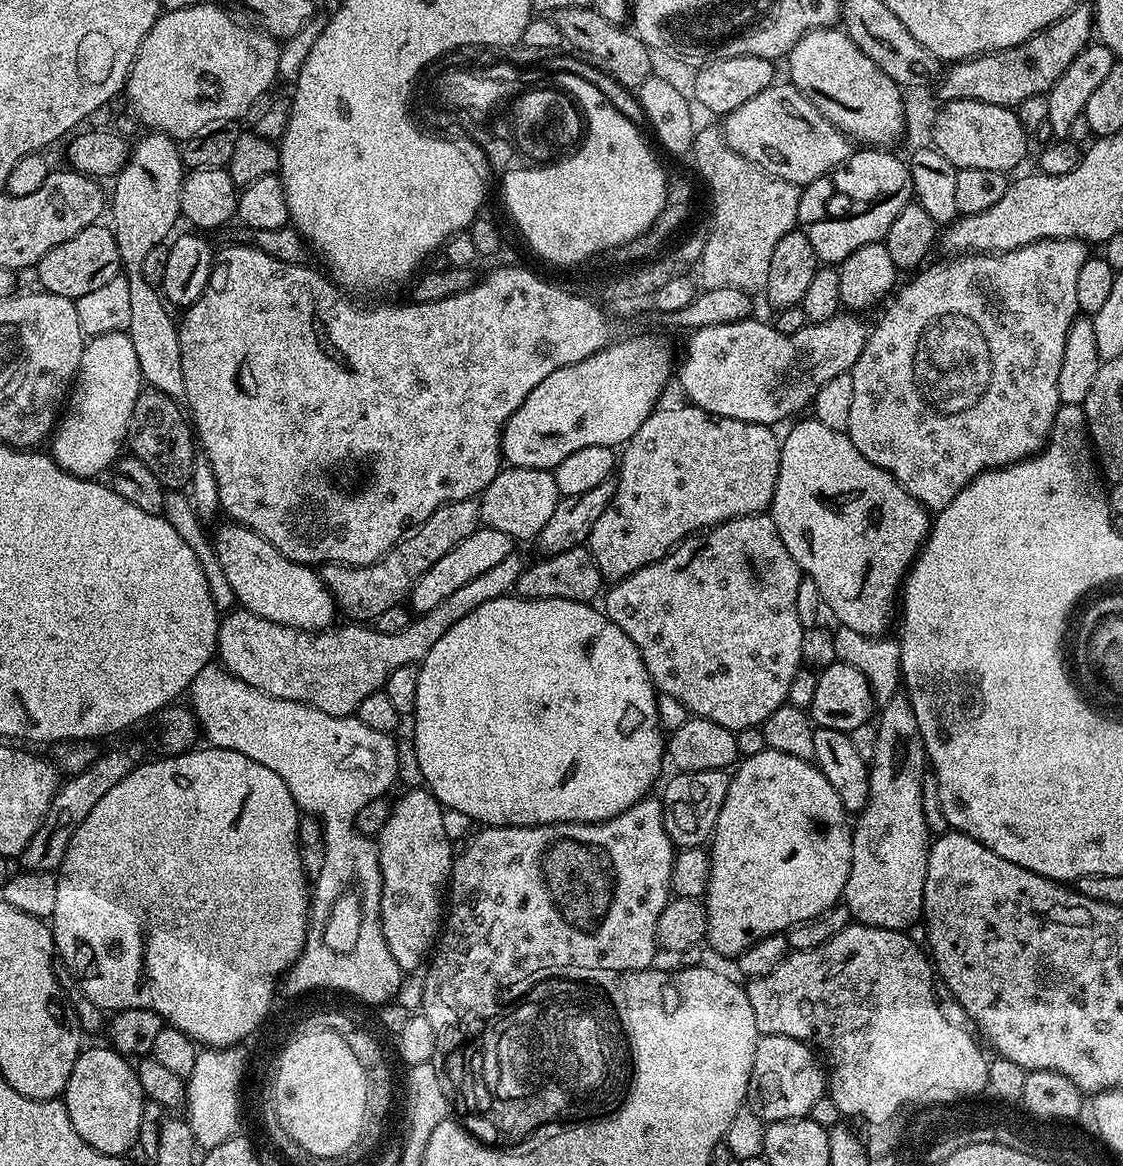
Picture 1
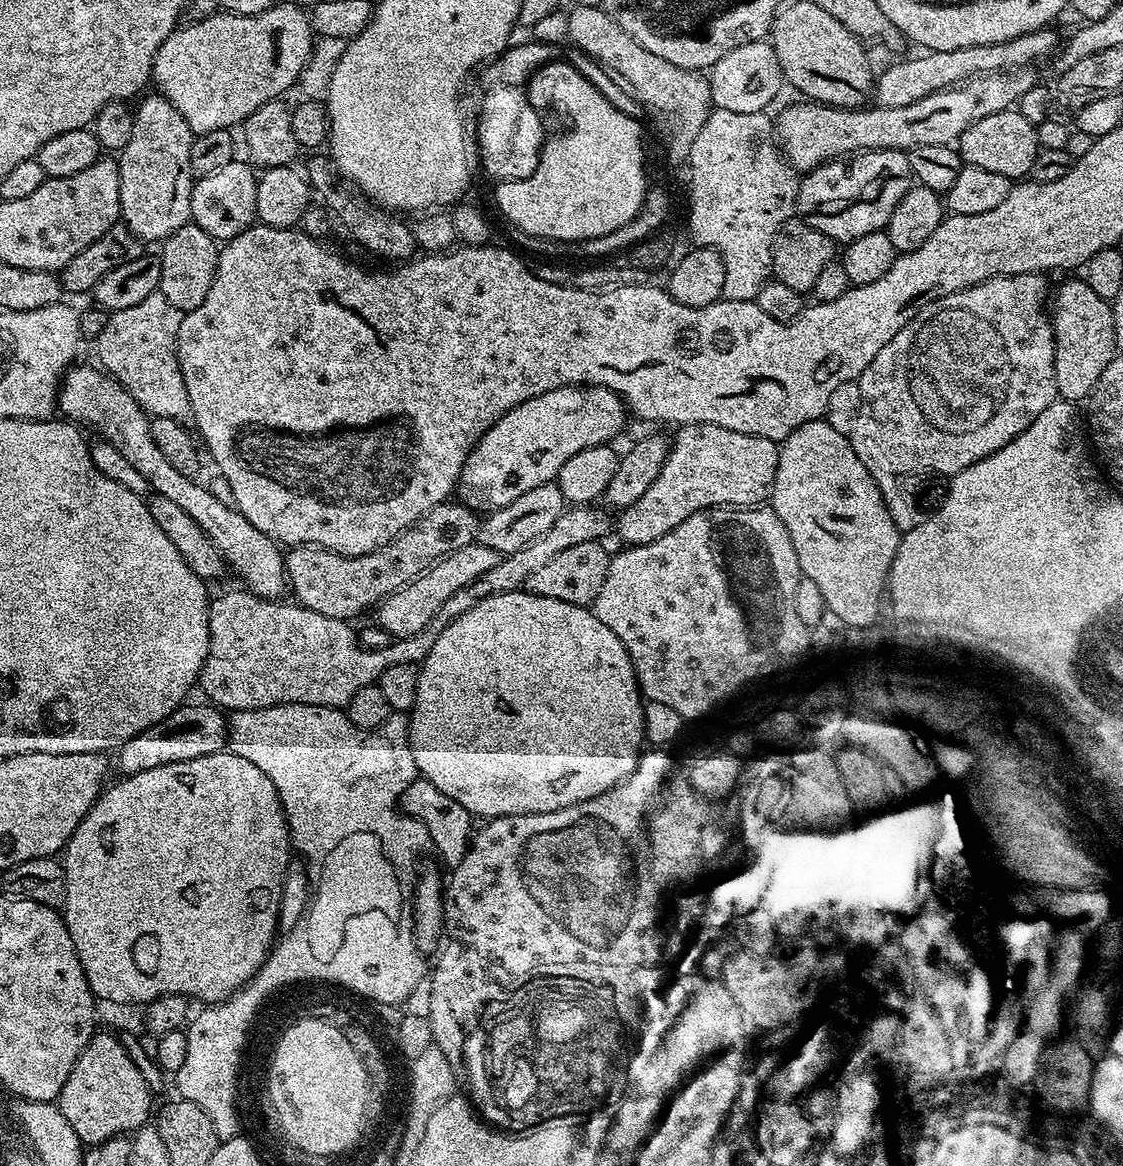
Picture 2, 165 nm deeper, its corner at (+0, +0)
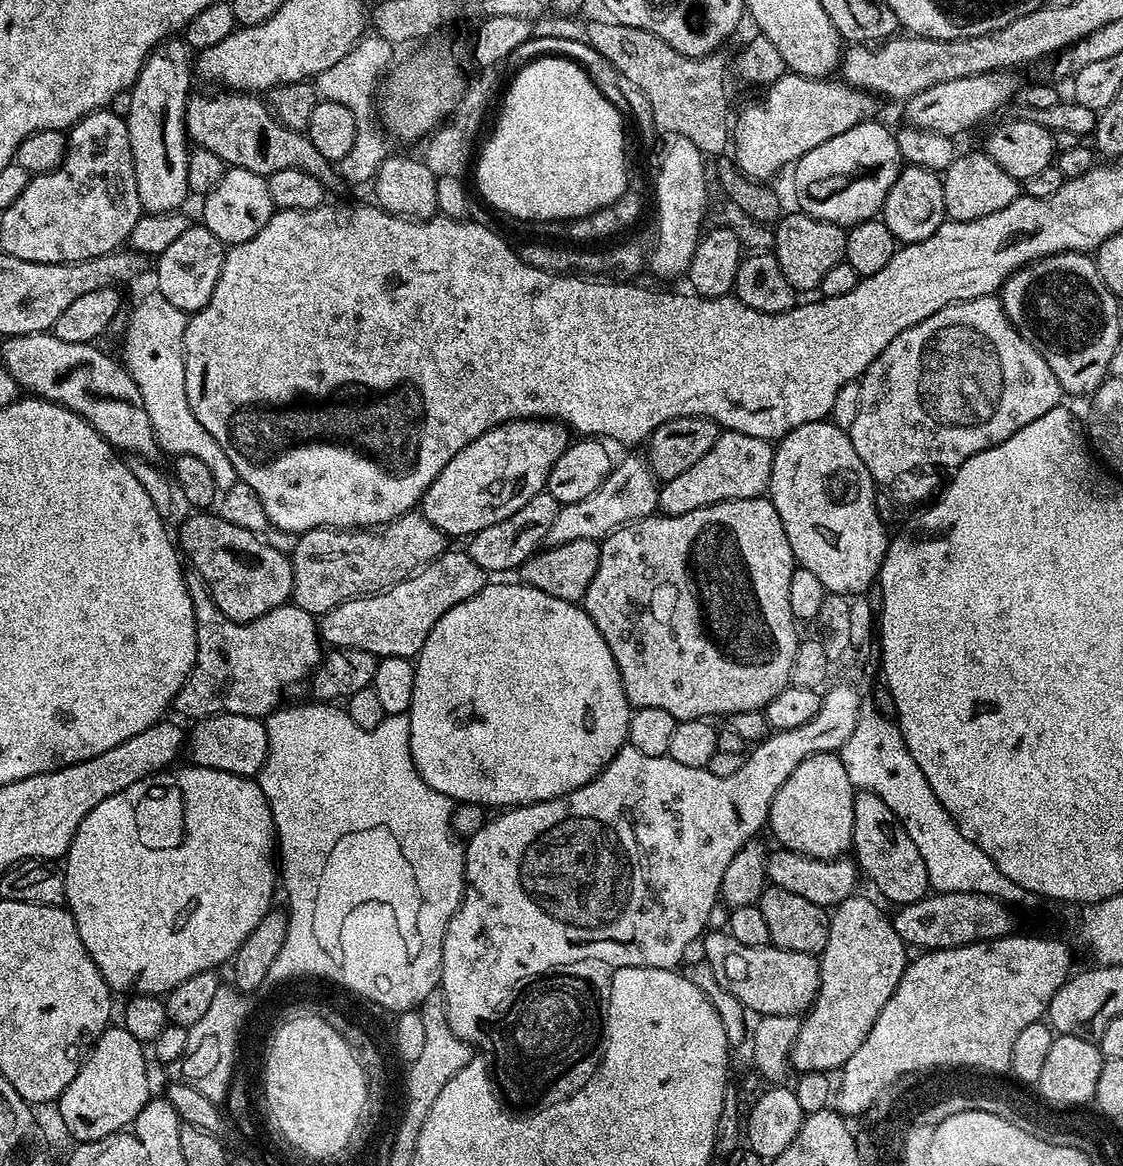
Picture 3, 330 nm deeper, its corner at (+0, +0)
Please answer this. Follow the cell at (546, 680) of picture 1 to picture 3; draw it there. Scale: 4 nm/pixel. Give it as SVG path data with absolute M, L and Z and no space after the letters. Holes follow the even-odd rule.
M519 582L489 583L478 594L474 594L474 598L458 602L458 606L446 610L446 614L434 622L434 630L430 630L414 663L414 702L406 713L410 718L410 754L422 779L453 802L480 804L488 810L507 810L553 800L586 786L615 758L618 750L628 744L628 723L633 709L624 693L614 654L610 654L606 638L602 638L598 626L594 626L579 603L571 604L562 598L550 598L550 594L542 594L542 590L534 590L530 585Z

